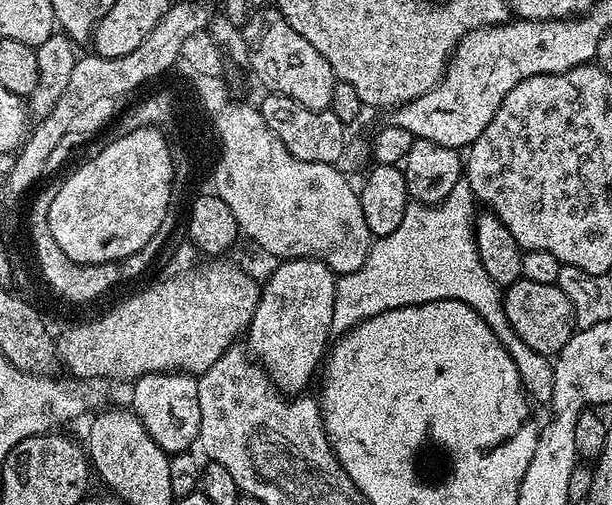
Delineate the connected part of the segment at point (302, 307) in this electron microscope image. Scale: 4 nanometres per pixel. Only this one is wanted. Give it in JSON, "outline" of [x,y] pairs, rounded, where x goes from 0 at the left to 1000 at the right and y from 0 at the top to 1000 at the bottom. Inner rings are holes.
{"outline":[[[515,513],[461,515],[454,525],[459,527],[441,545],[440,558],[425,566],[426,588],[420,594],[417,624],[404,653],[404,691],[461,778],[489,782],[503,772],[498,768],[503,766],[511,737],[516,731],[520,737],[541,683],[541,616],[547,616],[551,549],[528,519]]]}

